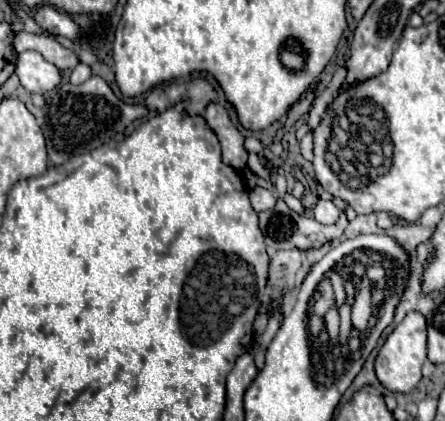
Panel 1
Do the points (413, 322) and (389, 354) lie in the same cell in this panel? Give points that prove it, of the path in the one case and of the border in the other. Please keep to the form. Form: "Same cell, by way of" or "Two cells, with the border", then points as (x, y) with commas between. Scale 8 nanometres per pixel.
Same cell, by way of (394, 342)

